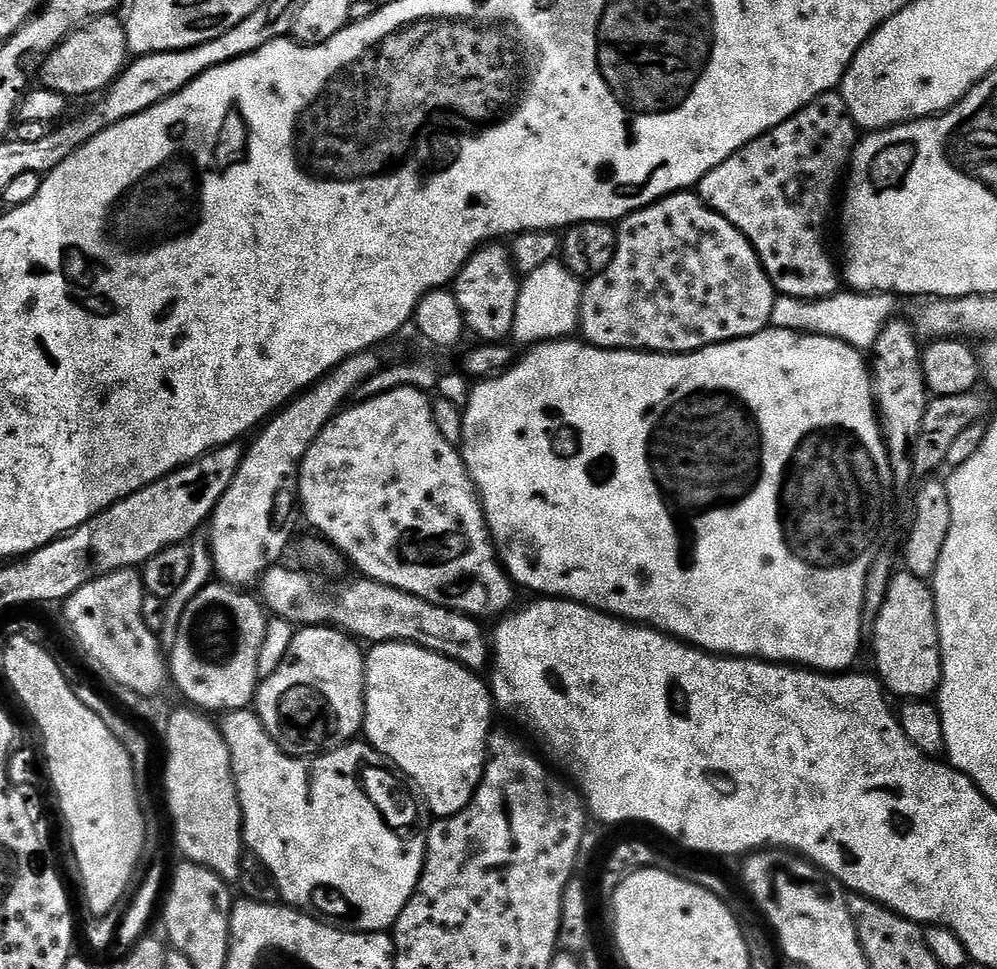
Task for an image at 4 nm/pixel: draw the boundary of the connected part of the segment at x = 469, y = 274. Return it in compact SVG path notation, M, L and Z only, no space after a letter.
M489 242L462 266L454 281L454 295L462 310L465 329L480 342L504 342L512 336L521 281L512 267L512 254L503 243Z

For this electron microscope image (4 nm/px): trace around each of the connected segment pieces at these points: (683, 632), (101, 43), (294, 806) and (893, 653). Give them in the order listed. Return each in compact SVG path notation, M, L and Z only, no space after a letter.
M769 326L764 331L741 340L731 340L725 344L711 344L709 348L683 354L596 348L576 338L540 342L525 352L528 353L524 357L521 355L507 371L472 384L468 404L462 409L464 421L462 422L462 438L458 445L468 477L472 479L476 493L480 495L480 505L484 507L484 517L492 535L492 543L496 546L496 554L513 584L521 589L529 588L530 591L536 592L532 594L539 594L544 598L572 600L575 604L585 604L588 608L597 608L600 612L607 612L609 616L618 616L622 620L657 628L660 632L667 632L669 636L683 640L685 644L690 644L694 648L702 648L705 652L721 656L767 660L789 666L803 666L825 674L840 674L851 669L848 667L855 662L856 655L860 652L860 635L862 635L860 619L864 609L866 574L876 557L881 555L883 548L880 547L884 544L884 535L892 524L892 491L894 491L890 458L884 445L884 434L880 431L880 417L872 395L870 364L861 349L850 346L845 340L838 338L814 336L810 332L791 332L785 328Z
M119 15L98 16L71 32L58 47L43 57L39 83L65 98L103 93L117 80L129 63L126 30Z
M251 707L223 713L218 727L230 750L232 777L240 799L247 851L256 855L268 868L280 891L281 901L310 916L319 917L320 900L325 900L329 910L336 915L327 917L326 922L331 928L340 928L344 932L391 930L406 902L410 902L416 893L424 869L429 825L425 823L420 828L396 826L390 820L384 820L378 808L364 794L364 762L376 758L379 750L367 742L349 742L311 758L289 756L268 737L260 715Z
M907 570L893 575L886 602L876 619L876 668L879 679L893 697L923 700L939 689L940 635L936 625L936 600L931 587Z

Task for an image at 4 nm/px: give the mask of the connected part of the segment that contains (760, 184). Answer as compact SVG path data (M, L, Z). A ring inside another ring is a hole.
M836 90L824 92L818 99L811 100L797 110L789 120L782 121L778 126L762 133L756 140L751 140L747 146L738 149L734 155L726 158L726 162L711 168L700 179L700 199L718 214L722 214L726 222L746 234L750 246L754 246L770 282L779 295L803 300L821 300L827 296L835 296L841 291L842 272L837 261L836 264L832 261L832 256L824 245L824 223L831 212L833 215L842 177L849 167L852 151L858 143L856 132L858 133L858 125L853 120L843 95Z

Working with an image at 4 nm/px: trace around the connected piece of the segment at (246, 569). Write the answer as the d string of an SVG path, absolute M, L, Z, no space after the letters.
M375 351L360 352L357 356L349 356L342 361L339 368L332 369L323 380L316 381L315 385L301 391L291 402L279 409L259 429L260 437L251 445L247 445L244 460L240 468L234 474L226 494L216 503L216 509L212 511L210 525L212 524L212 536L210 535L210 547L215 575L223 583L229 586L255 585L260 577L269 568L279 565L288 548L288 539L292 536L292 511L298 508L298 489L300 486L300 463L310 450L310 446L322 434L324 427L332 421L332 417L345 407L348 394L354 392L364 381L371 378L382 366L382 360L376 357Z

